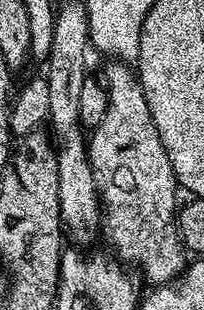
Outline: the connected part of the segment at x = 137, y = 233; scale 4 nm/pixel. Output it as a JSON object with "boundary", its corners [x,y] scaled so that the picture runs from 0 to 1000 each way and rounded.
{"boundary":[[[539,200],[525,210],[510,268],[529,303],[529,355],[510,355],[490,406],[456,413],[431,439],[441,532],[500,648],[495,745],[539,771],[539,787],[559,797],[554,823],[603,855],[681,852],[701,884],[740,903],[730,910],[740,919],[828,916],[833,906],[897,887],[922,848],[922,813],[892,784],[892,758],[873,752],[882,597],[853,571],[843,523],[824,523],[804,458],[784,458],[765,394],[745,394],[745,368],[725,355],[725,329],[706,316],[706,290],[676,258],[672,229],[642,210],[593,200]]]}

